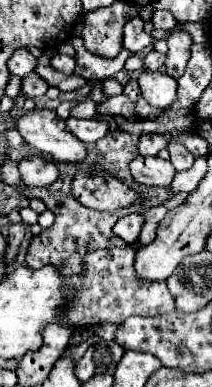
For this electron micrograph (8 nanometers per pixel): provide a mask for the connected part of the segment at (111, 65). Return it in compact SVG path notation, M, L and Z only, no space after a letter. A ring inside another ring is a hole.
M71 37L71 45L77 49L77 69L75 73L83 75L85 79L105 79L105 77L113 77L117 75L127 57L131 57L131 53L127 53L127 49L123 49L115 59L105 59L105 57L97 57L93 53L89 53L83 47L83 39L81 37Z

